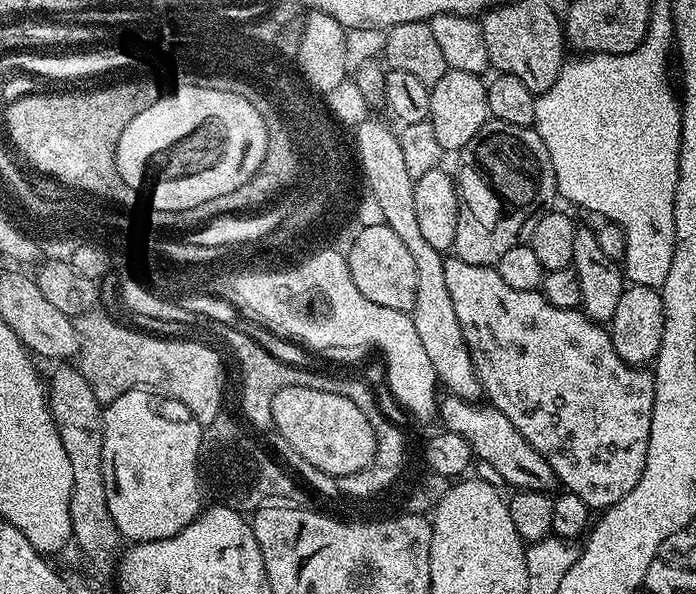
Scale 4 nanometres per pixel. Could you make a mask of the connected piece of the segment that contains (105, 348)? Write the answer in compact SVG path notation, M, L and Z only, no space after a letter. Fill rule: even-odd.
M84 312L75 317L74 323L80 339L78 367L101 405L106 406L114 398L135 388L147 388L182 402L182 406L186 406L202 426L214 422L221 415L226 367L219 353L196 338L167 339L153 335L151 340L144 340L147 332L132 326L127 328L111 320L106 313L99 312Z

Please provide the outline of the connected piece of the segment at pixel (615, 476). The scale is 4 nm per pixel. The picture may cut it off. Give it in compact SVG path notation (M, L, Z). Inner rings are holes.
M455 254L449 255L444 262L446 270L446 290L450 290L450 298L454 302L454 314L458 314L458 326L462 326L462 334L468 343L470 358L478 370L478 378L484 387L484 396L491 407L497 408L550 462L550 470L556 475L557 481L567 491L578 494L582 502L586 502L589 508L593 510L603 510L622 502L634 486L638 486L638 478L642 478L642 470L646 466L648 457L648 443L650 442L650 418L654 414L654 386L656 385L655 375L647 367L628 364L622 358L618 358L618 350L614 350L612 338L609 329L603 323L591 320L589 316L584 315L583 311L574 308L559 308L550 306L550 302L544 297L543 291L537 290L513 290L499 274L496 273L495 267L486 264L471 264L462 262Z

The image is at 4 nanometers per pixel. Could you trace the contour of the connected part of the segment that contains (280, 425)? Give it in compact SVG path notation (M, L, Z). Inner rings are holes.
M286 386L272 399L272 422L280 431L280 440L288 443L299 459L310 462L333 478L358 474L375 458L374 430L348 397L306 386Z

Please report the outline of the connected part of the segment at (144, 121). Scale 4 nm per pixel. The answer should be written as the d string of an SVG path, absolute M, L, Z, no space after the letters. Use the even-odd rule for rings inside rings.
M189 89L168 96L156 107L149 107L142 114L130 118L116 147L116 169L122 182L130 189L152 192L150 204L158 210L170 213L190 210L202 206L202 202L210 202L210 198L238 190L238 186L242 186L242 182L249 180L258 166L262 166L267 141L266 122L244 100L219 92Z

